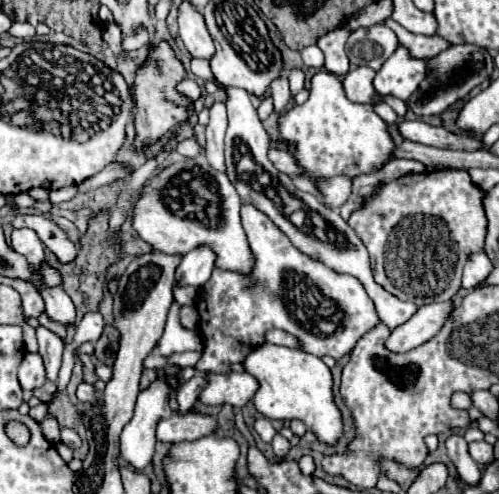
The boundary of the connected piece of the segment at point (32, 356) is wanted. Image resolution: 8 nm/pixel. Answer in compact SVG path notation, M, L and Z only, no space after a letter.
M27 353L21 361L19 367L19 383L23 389L37 389L47 381L45 377L45 367L43 367L43 359L39 353Z

